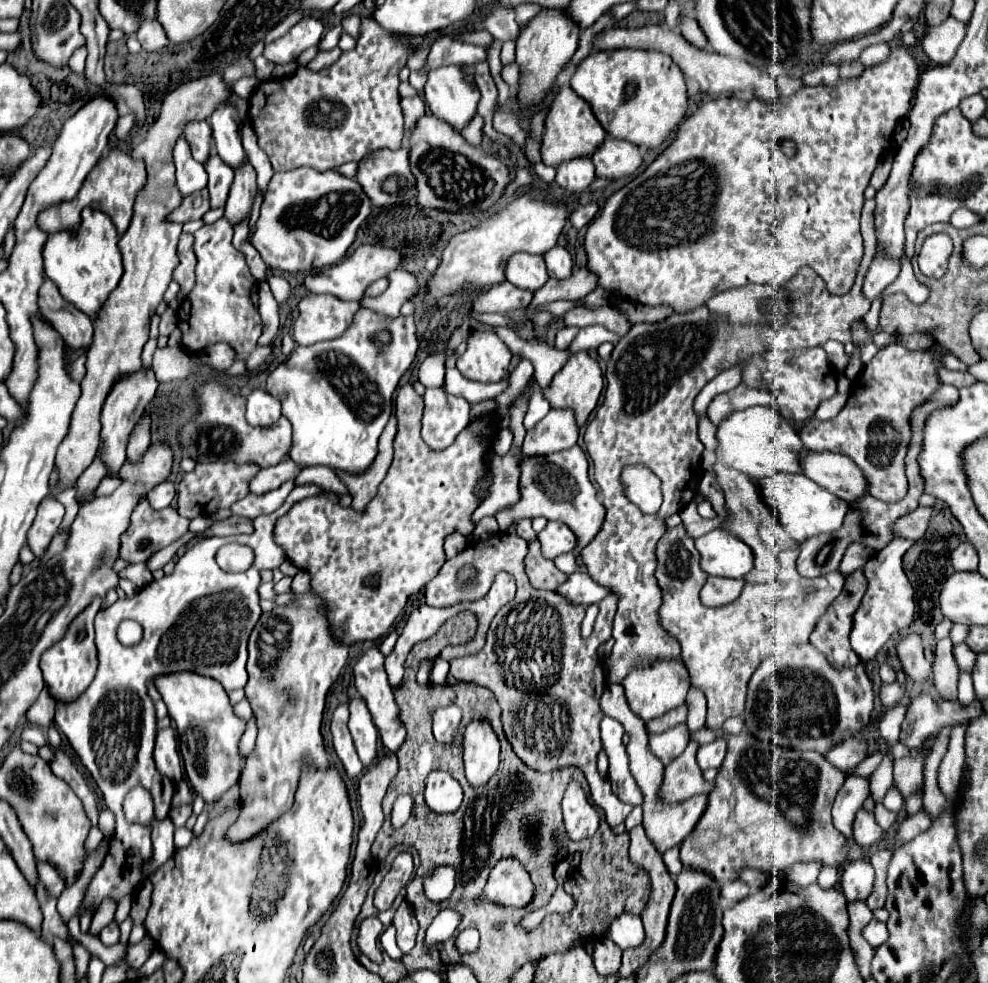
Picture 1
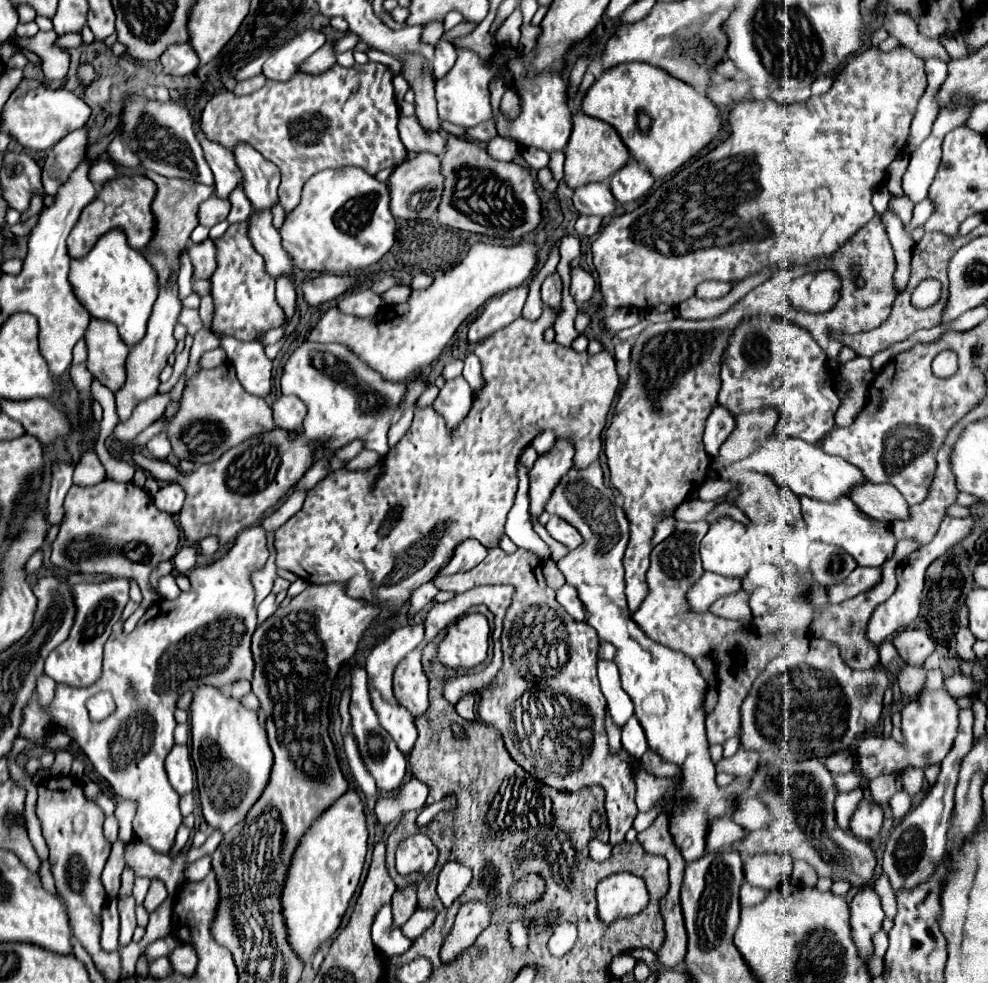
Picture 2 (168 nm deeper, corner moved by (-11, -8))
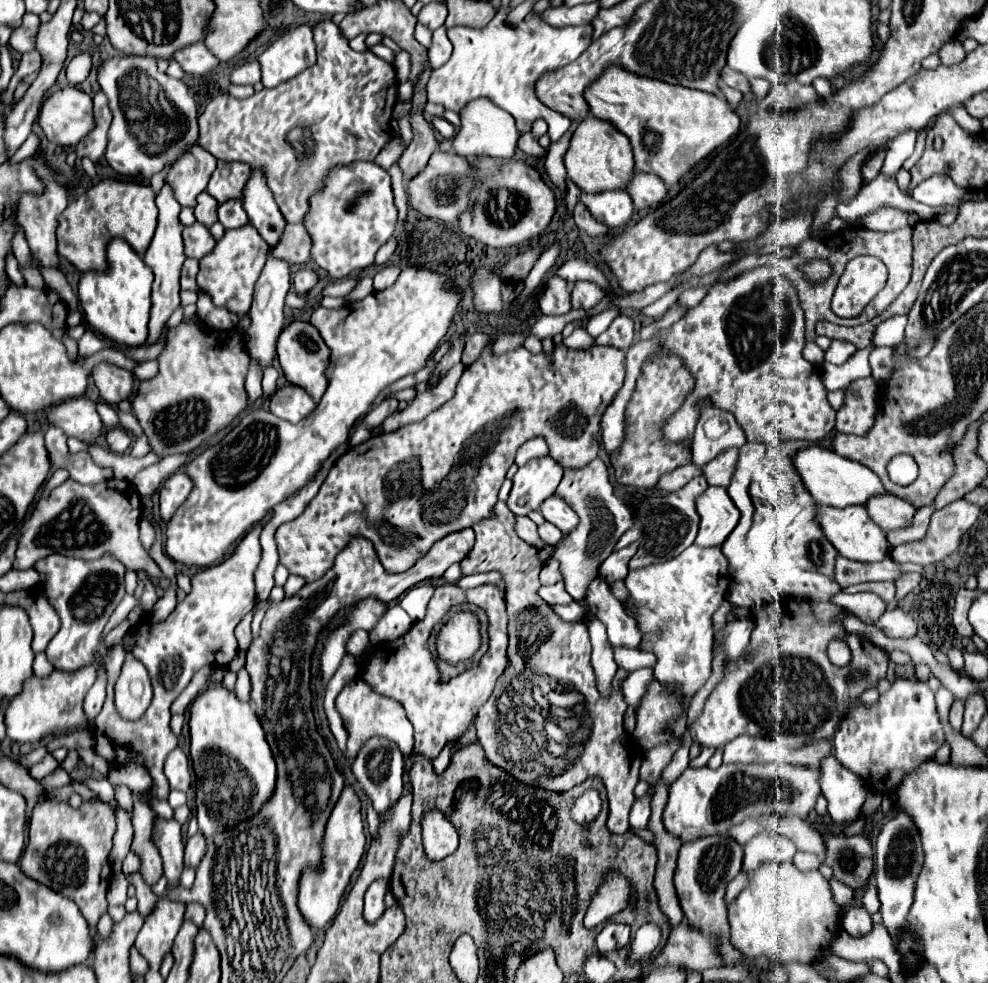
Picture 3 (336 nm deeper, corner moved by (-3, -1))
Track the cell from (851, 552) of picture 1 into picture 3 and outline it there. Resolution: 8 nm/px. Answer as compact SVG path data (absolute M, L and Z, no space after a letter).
M820 508L820 526L824 528L824 534L832 542L832 546L842 554L844 558L858 560L858 562L878 562L890 556L890 544L886 534L876 526L866 508Z

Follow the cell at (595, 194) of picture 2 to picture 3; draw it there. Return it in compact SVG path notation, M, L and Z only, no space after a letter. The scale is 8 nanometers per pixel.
M626 190L602 192L602 194L582 194L580 198L592 216L606 224L608 228L624 228L632 220L634 204Z

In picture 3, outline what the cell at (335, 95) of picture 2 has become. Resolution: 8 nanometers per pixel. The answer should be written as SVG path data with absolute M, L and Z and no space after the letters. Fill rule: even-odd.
M322 20L314 28L314 40L318 50L318 64L308 68L308 72L302 72L300 76L296 76L296 80L284 82L272 90L262 88L246 100L236 100L228 94L218 94L210 100L210 104L198 118L200 144L204 144L204 148L208 148L218 160L238 160L246 162L252 170L262 170L280 212L284 214L286 222L292 224L304 222L306 214L310 212L310 198L324 186L330 168L346 166L358 160L374 160L378 152L388 144L388 140L392 138L392 110L386 110L386 104L390 92L394 96L398 94L394 66L384 62L370 50L354 52L348 46L348 40L341 35L339 26L332 20ZM294 128L308 130L308 134L312 134L314 146L308 148L308 138L288 138L288 132Z

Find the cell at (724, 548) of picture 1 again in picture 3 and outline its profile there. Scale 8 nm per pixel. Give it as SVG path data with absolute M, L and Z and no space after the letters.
M708 486L696 498L696 510L700 514L700 532L696 536L696 544L722 544L728 534L736 528L740 510L730 500L726 488Z

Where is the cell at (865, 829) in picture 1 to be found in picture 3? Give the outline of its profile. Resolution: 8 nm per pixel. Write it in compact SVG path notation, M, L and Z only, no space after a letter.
M830 754L820 762L820 790L828 801L832 821L847 822L859 816L868 794L868 784Z

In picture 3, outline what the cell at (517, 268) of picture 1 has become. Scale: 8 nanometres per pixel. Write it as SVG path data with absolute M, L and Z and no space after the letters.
M558 276L548 278L546 288L542 290L542 294L538 298L538 304L540 304L542 314L548 314L548 316L568 314L572 310L568 282L566 280L560 280Z

